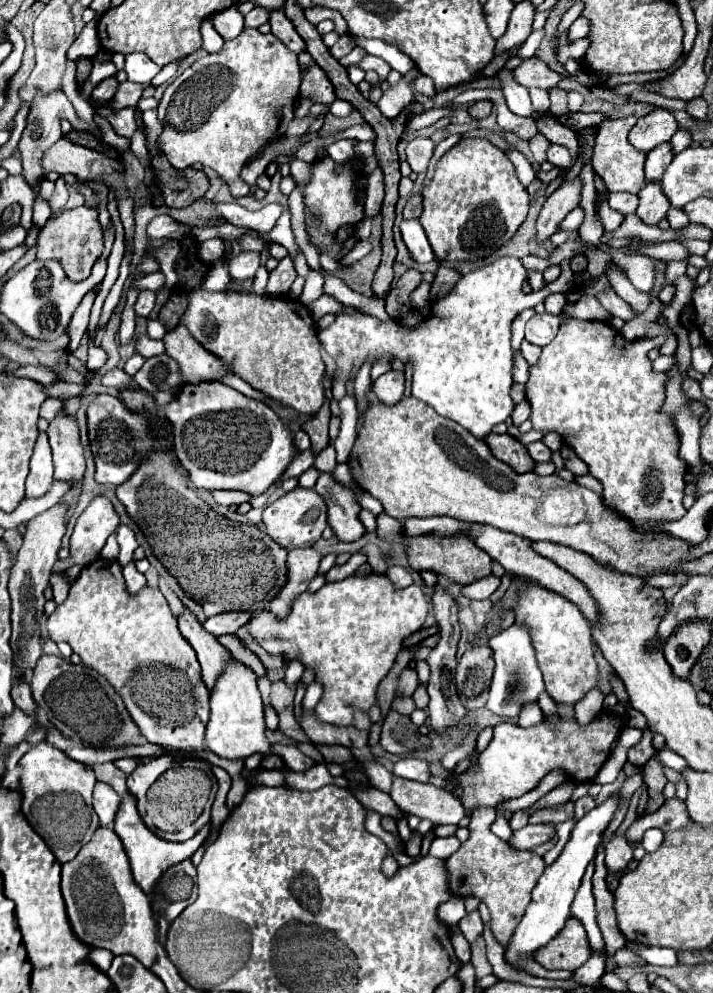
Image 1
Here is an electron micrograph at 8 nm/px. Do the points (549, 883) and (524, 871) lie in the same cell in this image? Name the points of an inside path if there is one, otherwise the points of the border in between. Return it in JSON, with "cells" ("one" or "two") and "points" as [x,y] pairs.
{"cells":"two","points":[[516,928],[523,918],[528,904],[532,901],[533,889],[535,889],[538,880],[545,872],[546,866]]}

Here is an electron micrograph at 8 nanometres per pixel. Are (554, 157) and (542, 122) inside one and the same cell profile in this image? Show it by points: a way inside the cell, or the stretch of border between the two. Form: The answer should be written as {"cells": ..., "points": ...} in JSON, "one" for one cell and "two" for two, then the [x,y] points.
{"cells":"two","points":[[552,144],[565,146],[569,150],[572,159],[576,161]]}

